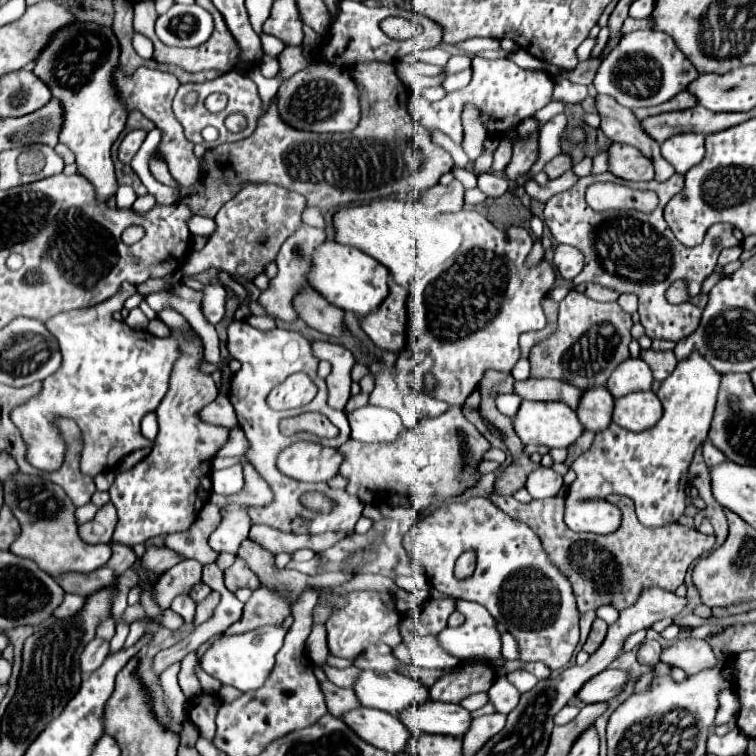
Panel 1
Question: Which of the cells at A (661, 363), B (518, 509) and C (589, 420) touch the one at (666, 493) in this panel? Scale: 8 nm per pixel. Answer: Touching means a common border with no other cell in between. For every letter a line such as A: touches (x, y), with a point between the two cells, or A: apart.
A: touches (672, 371)
B: touches (645, 525)
C: touches (604, 429)

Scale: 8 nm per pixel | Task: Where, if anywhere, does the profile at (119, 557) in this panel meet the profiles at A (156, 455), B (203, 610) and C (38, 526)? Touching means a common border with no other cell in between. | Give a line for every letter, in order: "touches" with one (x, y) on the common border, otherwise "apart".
A: touches (123, 542)
B: apart
C: touches (111, 554)

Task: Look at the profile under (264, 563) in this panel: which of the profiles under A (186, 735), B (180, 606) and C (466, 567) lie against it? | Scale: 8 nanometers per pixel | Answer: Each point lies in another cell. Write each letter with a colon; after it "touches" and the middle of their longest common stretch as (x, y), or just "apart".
A: apart
B: apart
C: apart

